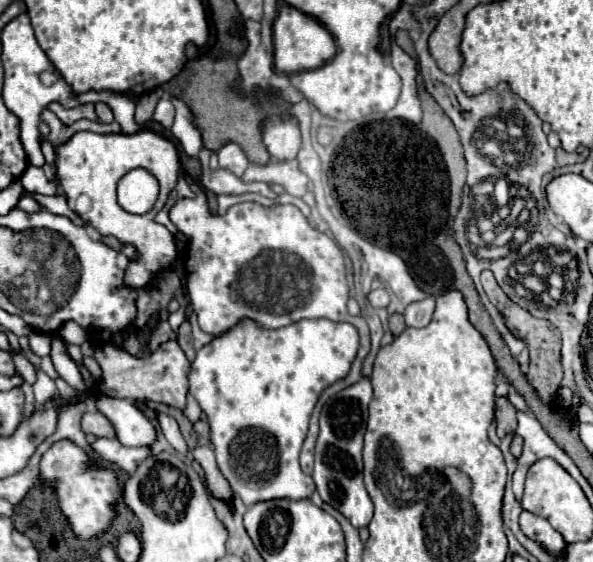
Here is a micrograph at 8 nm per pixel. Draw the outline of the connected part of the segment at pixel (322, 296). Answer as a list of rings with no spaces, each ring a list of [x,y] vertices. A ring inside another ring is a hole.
[[[194,185],[194,199],[180,199],[172,209],[170,209],[170,221],[190,239],[188,245],[188,259],[186,259],[186,289],[192,309],[200,317],[200,329],[212,337],[220,337],[232,327],[236,327],[244,319],[252,319],[258,327],[262,329],[278,329],[286,327],[290,323],[296,323],[300,319],[330,319],[330,321],[348,321],[352,323],[362,339],[362,345],[358,349],[358,355],[352,363],[352,371],[348,377],[342,381],[334,383],[324,391],[320,397],[320,403],[315,406],[310,419],[304,445],[300,452],[300,465],[304,473],[311,475],[314,468],[314,453],[316,440],[319,433],[319,417],[322,410],[322,403],[336,395],[340,389],[346,389],[354,385],[362,377],[362,363],[370,351],[370,329],[364,321],[364,317],[354,317],[346,309],[348,301],[348,283],[346,283],[346,263],[344,263],[344,253],[338,247],[338,243],[328,237],[326,233],[314,229],[308,219],[300,213],[298,207],[294,205],[272,205],[264,207],[254,201],[238,203],[232,205],[226,215],[212,215],[208,211],[208,201],[206,193],[202,187]]]

